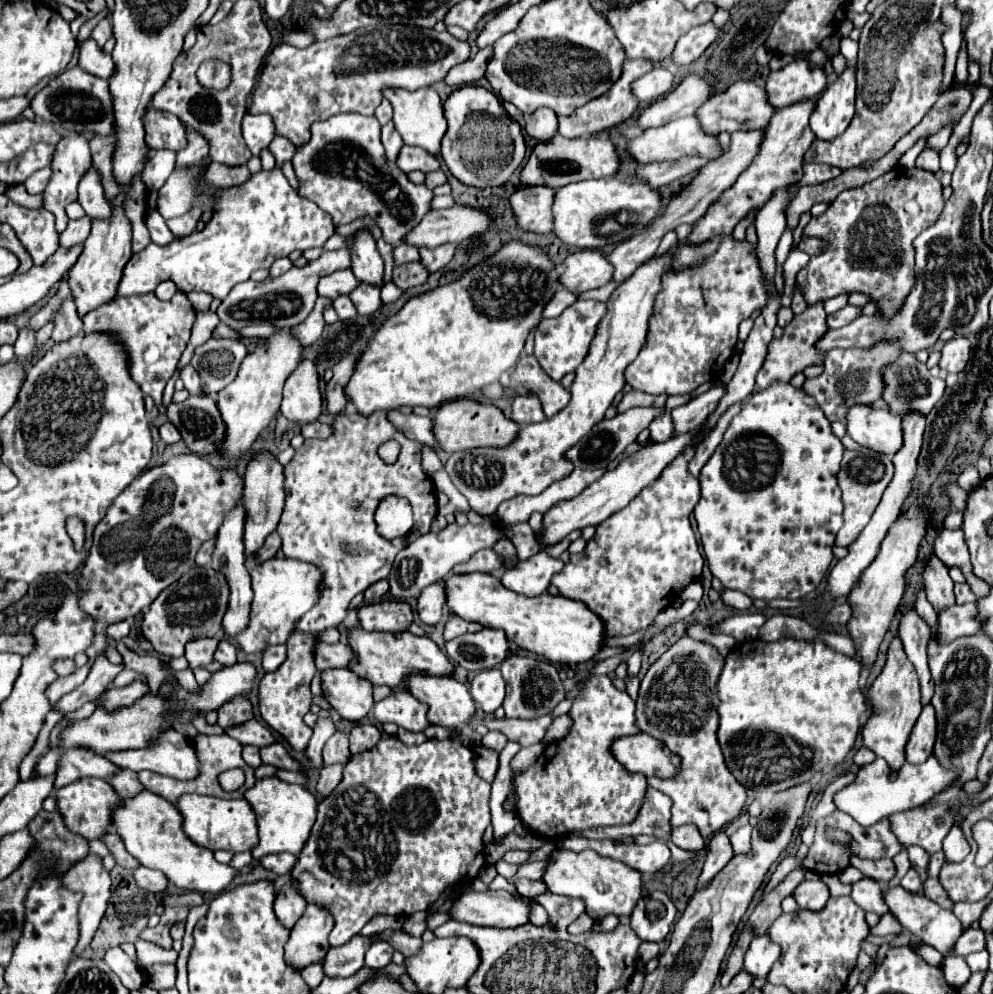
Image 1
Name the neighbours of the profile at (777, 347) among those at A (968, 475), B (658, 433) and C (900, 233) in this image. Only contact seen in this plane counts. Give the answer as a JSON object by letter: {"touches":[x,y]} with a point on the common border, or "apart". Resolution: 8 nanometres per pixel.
{"A":"apart","B":"apart","C":{"touches":[815,302]}}

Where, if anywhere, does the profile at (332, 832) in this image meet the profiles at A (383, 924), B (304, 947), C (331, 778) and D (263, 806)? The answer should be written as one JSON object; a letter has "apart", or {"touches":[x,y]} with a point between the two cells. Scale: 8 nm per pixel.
{"A":{"touches":[380,914]},"B":{"touches":[332,919]},"C":{"touches":[336,785]},"D":{"touches":[312,826]}}

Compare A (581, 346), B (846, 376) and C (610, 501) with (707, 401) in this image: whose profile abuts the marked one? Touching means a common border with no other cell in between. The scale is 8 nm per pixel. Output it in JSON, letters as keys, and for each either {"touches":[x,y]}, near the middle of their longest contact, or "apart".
{"A":"apart","B":"apart","C":{"touches":[684,433]}}

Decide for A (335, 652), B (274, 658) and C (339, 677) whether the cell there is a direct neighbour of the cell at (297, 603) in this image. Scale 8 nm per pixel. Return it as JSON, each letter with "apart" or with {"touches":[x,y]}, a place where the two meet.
{"A":"apart","B":{"touches":[274,645]},"C":"apart"}

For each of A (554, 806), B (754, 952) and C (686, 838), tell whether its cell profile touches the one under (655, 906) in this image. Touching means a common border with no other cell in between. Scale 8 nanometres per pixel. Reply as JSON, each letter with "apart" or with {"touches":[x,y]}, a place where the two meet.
{"A":"apart","B":"apart","C":"apart"}

